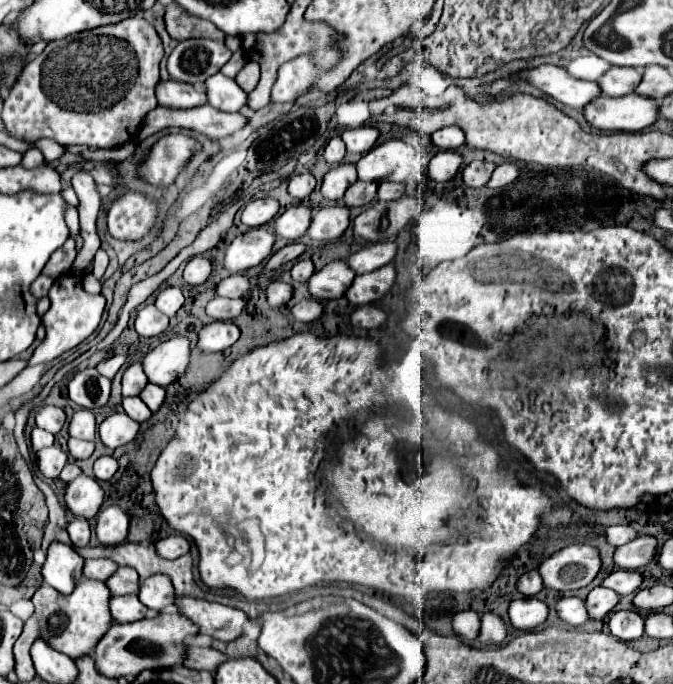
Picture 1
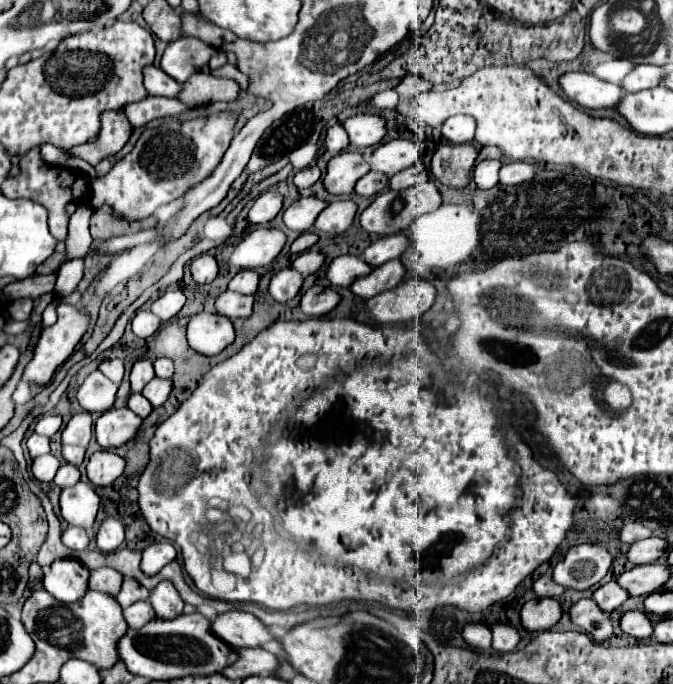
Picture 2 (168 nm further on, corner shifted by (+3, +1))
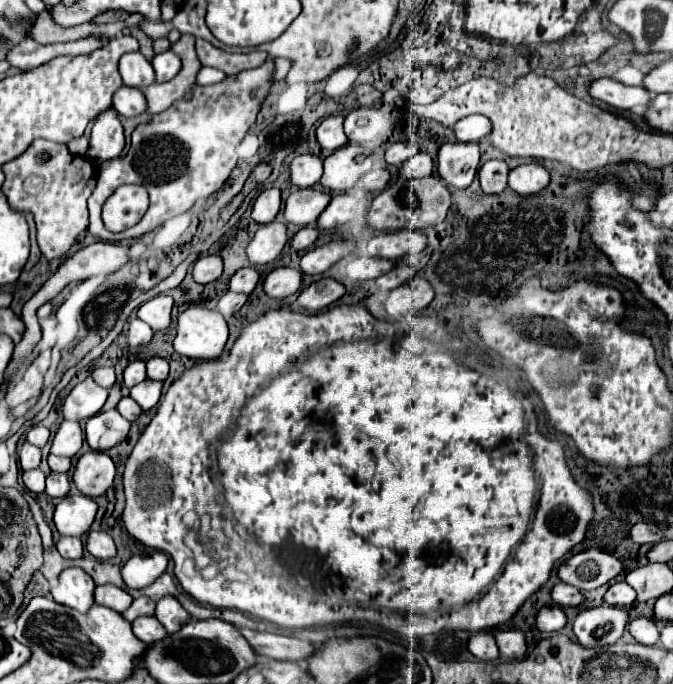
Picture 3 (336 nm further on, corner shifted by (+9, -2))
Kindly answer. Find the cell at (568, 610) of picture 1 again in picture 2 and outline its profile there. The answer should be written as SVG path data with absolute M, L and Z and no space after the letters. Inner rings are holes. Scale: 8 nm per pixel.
M579 600L569 610L571 622L579 626L581 632L589 634L595 642L607 642L613 638L613 624L609 620L611 612L603 612L595 600Z

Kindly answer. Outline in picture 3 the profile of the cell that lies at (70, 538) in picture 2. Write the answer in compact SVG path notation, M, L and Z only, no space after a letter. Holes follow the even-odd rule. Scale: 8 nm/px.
M61 537L57 543L57 551L65 559L77 559L83 555L83 543L79 537Z

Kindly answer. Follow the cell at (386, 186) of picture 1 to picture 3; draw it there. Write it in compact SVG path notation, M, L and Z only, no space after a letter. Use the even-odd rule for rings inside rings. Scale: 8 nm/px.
M417 153L409 161L403 163L401 167L401 177L403 179L421 179L433 173L433 159L427 153Z

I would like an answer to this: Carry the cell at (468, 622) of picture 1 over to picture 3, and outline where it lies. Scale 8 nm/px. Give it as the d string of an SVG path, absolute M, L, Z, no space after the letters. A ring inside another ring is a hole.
M477 633L469 637L469 651L483 661L491 661L499 657L499 649L495 645L495 637L491 633Z

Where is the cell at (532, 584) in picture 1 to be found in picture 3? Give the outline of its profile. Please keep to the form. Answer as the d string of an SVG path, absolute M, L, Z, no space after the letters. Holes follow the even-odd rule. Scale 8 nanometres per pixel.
M557 583L553 589L551 589L551 599L557 603L557 605L571 605L571 607L575 607L575 605L579 605L579 603L583 603L583 595L579 593L579 589L575 589L575 587L571 587L571 585L567 585L567 583Z

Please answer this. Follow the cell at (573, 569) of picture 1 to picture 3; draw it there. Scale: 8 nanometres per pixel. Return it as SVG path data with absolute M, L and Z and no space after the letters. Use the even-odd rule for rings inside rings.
M583 549L567 557L559 565L557 575L563 583L569 583L579 591L591 591L605 585L621 571L623 567L617 557L599 549Z

